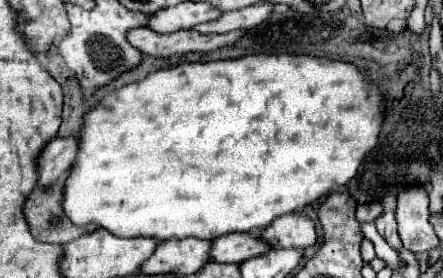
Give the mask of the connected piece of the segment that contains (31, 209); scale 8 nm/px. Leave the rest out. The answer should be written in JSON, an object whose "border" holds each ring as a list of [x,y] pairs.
{"border":[[[56,181],[52,187],[40,189],[36,187],[24,207],[24,213],[28,217],[32,235],[38,241],[46,243],[68,243],[74,241],[80,235],[92,233],[98,225],[74,225],[62,209],[62,197],[64,197],[64,181]]]}

